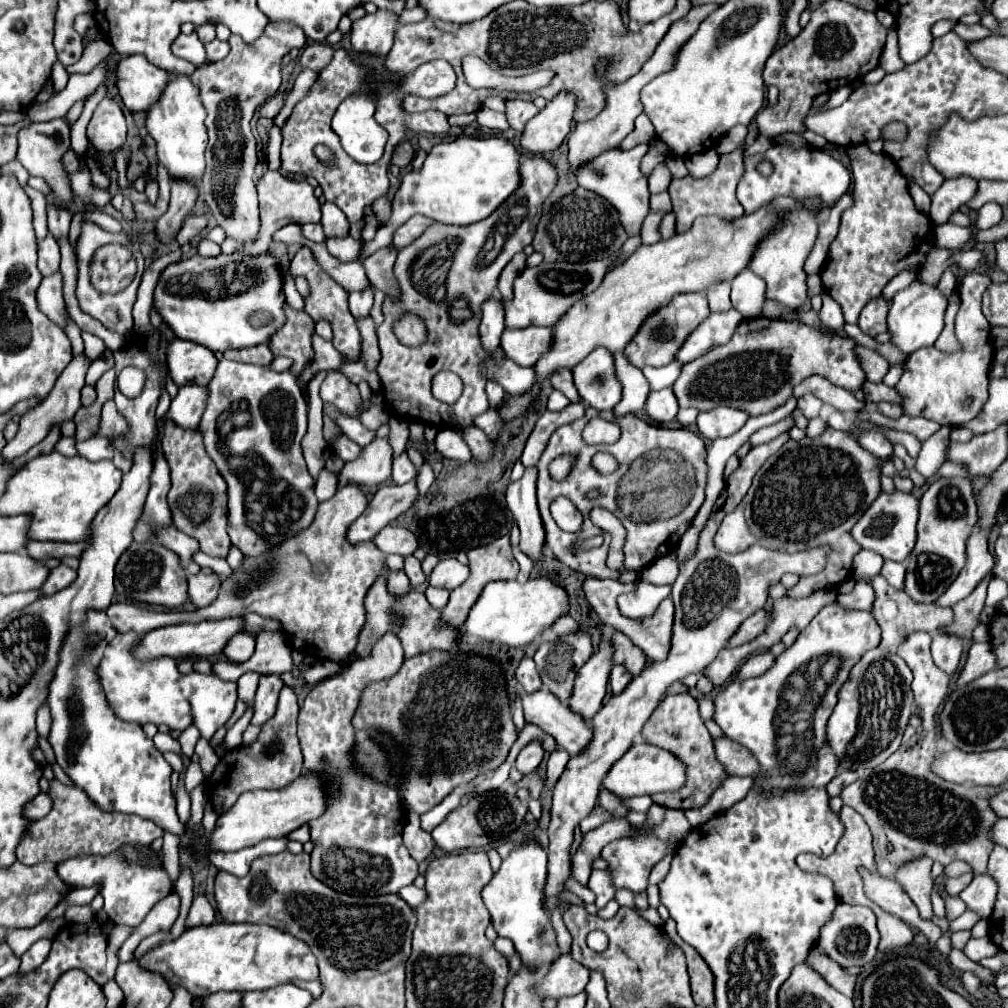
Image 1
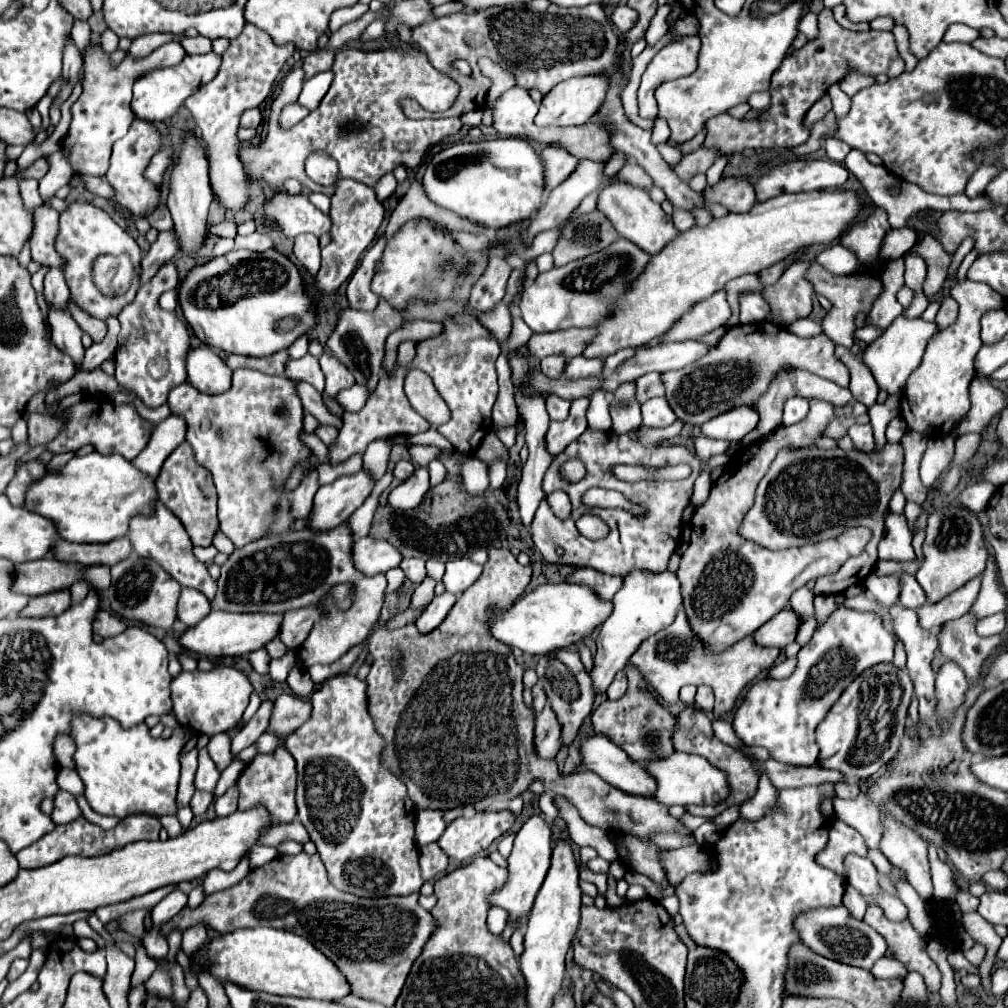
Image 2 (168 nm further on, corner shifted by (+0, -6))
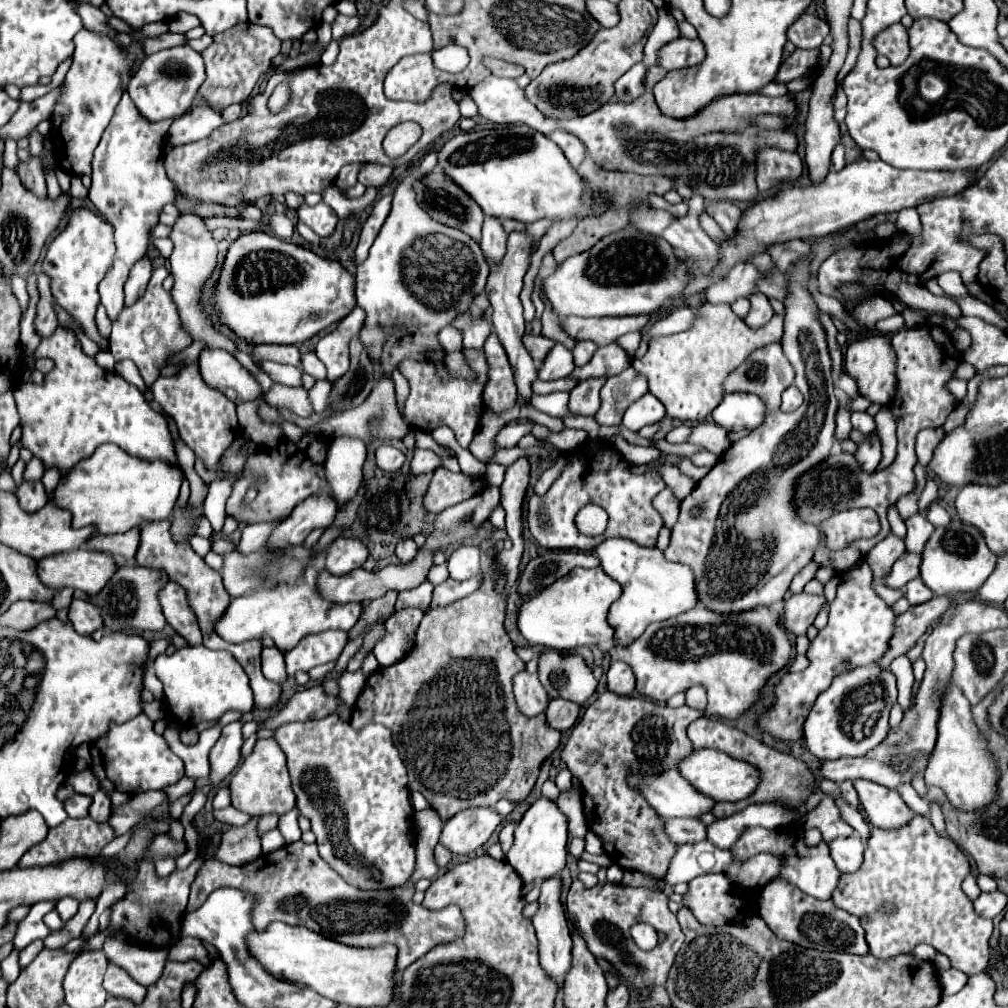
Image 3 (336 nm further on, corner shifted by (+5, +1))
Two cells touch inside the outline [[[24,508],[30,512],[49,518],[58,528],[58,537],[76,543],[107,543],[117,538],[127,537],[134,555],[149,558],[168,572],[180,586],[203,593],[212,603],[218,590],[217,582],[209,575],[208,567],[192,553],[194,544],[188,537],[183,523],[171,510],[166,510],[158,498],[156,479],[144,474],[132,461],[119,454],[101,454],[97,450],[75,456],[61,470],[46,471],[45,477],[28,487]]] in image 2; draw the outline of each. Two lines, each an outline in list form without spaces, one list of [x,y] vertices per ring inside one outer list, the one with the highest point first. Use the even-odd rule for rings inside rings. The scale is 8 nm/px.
[[[97,450],[75,456],[61,470],[46,471],[45,477],[28,487],[24,508],[49,518],[58,528],[58,537],[76,543],[107,543],[127,537],[134,516],[153,516],[158,505],[156,479],[144,474],[132,461],[119,454],[101,454]]]
[[[161,501],[156,505],[155,515],[134,516],[130,520],[127,538],[131,542],[134,555],[153,560],[176,582],[179,582],[180,586],[199,590],[210,603],[215,599],[218,590],[217,582],[209,575],[206,564],[193,555],[194,544],[191,537],[188,537],[183,523],[171,513],[171,510],[166,510],[165,506],[162,506]]]

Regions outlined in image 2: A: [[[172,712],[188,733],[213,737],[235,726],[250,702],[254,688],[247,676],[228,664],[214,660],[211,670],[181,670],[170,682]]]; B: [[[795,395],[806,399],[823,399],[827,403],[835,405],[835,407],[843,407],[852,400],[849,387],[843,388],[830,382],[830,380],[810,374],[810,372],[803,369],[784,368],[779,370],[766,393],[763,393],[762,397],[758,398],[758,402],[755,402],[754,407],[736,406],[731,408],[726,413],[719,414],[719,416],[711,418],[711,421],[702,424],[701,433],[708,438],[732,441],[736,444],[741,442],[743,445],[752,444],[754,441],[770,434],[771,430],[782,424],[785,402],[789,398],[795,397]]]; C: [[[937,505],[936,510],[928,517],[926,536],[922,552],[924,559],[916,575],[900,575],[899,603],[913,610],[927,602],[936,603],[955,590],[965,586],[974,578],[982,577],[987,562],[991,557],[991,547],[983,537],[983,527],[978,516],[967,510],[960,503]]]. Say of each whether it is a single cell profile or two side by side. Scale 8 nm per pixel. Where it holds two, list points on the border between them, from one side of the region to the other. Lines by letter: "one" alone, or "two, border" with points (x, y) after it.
A: one
B: two, border (754, 407), (759, 416), (757, 426), (741, 441)
C: two, border (916, 575), (916, 580), (928, 601)

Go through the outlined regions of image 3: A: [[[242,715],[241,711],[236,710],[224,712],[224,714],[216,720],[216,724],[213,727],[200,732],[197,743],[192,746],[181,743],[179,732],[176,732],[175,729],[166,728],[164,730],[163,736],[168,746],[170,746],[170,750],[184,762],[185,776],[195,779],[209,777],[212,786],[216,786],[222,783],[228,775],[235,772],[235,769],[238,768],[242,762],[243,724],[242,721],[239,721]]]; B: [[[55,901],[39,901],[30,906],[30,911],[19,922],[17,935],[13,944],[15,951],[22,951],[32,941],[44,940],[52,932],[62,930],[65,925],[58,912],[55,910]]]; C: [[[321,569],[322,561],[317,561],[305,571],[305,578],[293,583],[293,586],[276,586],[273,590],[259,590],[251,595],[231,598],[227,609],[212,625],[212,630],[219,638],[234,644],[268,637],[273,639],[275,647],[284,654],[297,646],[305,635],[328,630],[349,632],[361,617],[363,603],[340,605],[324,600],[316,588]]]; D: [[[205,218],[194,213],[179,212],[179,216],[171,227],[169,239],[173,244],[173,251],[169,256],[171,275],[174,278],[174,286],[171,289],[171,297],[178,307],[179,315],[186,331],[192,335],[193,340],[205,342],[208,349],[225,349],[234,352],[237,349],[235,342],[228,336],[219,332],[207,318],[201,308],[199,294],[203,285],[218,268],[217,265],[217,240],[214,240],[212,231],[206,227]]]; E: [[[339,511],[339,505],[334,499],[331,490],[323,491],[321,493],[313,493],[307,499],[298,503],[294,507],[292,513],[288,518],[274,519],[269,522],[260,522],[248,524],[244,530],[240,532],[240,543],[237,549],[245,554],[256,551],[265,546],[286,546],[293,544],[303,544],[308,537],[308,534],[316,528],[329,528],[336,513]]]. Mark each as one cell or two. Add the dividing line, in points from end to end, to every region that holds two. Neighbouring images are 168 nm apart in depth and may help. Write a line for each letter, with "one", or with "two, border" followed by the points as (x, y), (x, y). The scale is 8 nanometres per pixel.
A: two, border (238, 720), (228, 723), (221, 730), (209, 750), (209, 776)
B: two, border (54, 909), (49, 911), (41, 920), (52, 931)
C: one
D: one
E: two, border (283, 519), (267, 539), (268, 544)

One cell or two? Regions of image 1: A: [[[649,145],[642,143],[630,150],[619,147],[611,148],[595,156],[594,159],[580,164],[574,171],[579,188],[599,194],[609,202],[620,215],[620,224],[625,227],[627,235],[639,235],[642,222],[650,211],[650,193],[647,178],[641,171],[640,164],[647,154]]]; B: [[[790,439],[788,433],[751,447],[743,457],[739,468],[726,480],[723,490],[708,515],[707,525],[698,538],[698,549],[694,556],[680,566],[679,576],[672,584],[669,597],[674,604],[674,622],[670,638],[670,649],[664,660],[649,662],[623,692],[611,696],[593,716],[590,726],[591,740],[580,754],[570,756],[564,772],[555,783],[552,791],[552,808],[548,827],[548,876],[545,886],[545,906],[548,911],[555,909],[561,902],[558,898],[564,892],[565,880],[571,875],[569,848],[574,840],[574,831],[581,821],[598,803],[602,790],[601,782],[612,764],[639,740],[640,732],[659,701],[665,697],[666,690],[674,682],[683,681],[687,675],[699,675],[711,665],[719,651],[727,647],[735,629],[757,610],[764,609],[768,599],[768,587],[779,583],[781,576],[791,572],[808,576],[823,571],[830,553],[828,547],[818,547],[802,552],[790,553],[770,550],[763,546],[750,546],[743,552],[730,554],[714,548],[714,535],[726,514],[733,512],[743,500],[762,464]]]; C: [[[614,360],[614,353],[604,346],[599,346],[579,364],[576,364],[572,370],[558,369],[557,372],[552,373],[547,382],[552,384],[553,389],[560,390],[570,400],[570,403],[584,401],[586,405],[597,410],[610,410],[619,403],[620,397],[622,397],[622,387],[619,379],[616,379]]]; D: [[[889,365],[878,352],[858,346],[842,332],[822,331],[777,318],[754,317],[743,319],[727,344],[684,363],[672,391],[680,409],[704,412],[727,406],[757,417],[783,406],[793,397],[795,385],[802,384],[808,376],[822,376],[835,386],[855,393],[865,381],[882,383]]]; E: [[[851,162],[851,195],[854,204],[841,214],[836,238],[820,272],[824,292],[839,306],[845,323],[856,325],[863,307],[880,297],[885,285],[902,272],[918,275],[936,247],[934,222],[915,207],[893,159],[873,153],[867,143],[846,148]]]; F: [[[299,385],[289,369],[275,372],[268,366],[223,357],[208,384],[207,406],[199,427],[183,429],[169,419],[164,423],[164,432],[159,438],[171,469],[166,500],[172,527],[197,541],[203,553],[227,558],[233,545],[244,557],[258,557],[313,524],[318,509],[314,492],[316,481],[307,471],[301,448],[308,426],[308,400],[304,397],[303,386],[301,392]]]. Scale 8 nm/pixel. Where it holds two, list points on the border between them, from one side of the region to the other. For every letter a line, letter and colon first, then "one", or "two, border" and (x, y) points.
A: one
B: one
C: two, border (572, 370), (571, 375), (574, 386), (582, 400)
D: two, border (858, 346), (855, 352), (867, 380)
E: one
F: two, border (198, 428), (202, 435), (206, 454), (226, 483), (227, 533), (232, 544)

